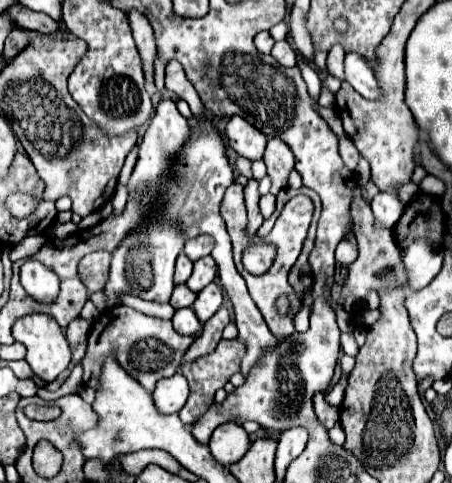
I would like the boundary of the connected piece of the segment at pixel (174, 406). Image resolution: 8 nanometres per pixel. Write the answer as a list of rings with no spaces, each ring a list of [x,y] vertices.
[[[179,371],[173,377],[159,379],[159,383],[155,385],[155,391],[153,391],[155,407],[165,415],[177,413],[185,405],[187,397],[189,397],[187,379]]]

